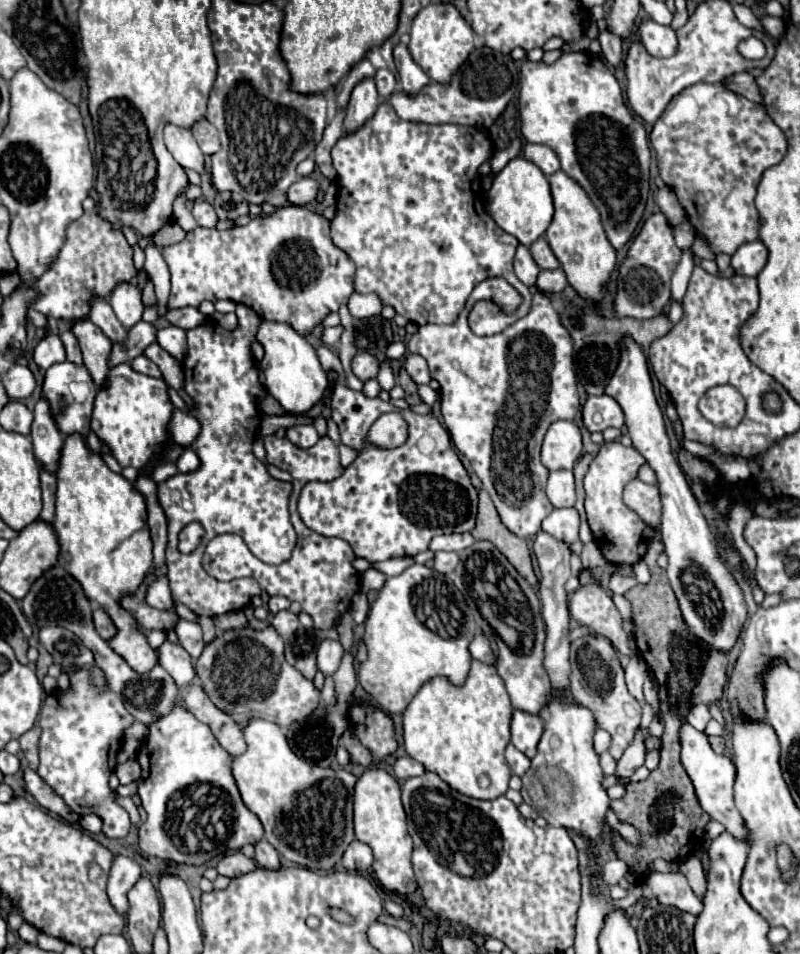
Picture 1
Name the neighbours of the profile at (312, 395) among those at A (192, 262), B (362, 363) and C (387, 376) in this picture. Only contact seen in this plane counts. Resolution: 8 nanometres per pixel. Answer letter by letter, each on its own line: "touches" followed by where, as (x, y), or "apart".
A: touches (289, 324)
B: apart
C: apart

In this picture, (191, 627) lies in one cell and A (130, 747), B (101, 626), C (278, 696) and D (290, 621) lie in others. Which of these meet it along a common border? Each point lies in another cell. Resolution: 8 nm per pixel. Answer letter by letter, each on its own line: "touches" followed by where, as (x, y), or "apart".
A: apart
B: apart
C: touches (201, 653)
D: apart

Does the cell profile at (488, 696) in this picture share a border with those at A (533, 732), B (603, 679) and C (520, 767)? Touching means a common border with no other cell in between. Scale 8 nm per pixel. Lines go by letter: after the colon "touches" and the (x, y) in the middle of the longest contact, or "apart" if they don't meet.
A: touches (510, 726)
B: apart
C: touches (505, 758)

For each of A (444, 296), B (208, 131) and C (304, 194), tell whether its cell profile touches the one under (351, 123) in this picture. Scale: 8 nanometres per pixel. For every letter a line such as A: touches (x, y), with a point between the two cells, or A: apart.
A: touches (366, 122)
B: apart
C: apart

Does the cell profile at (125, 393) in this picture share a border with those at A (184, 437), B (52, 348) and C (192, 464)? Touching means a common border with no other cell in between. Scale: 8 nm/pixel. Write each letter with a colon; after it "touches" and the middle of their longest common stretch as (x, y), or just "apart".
A: touches (168, 432)
B: apart
C: touches (179, 455)

